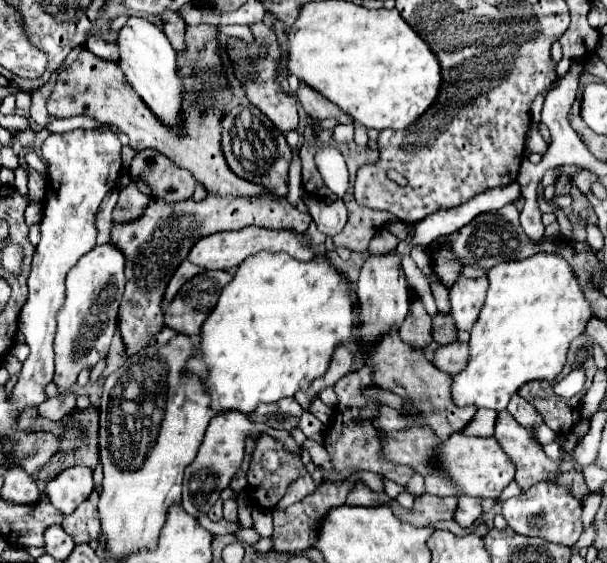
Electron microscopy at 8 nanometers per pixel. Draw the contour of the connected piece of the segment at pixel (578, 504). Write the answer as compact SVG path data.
M537 483L527 493L503 501L501 515L507 519L509 527L519 535L541 537L549 543L573 547L583 531L581 509L583 509L583 501L573 497L573 493L567 487L555 483Z

